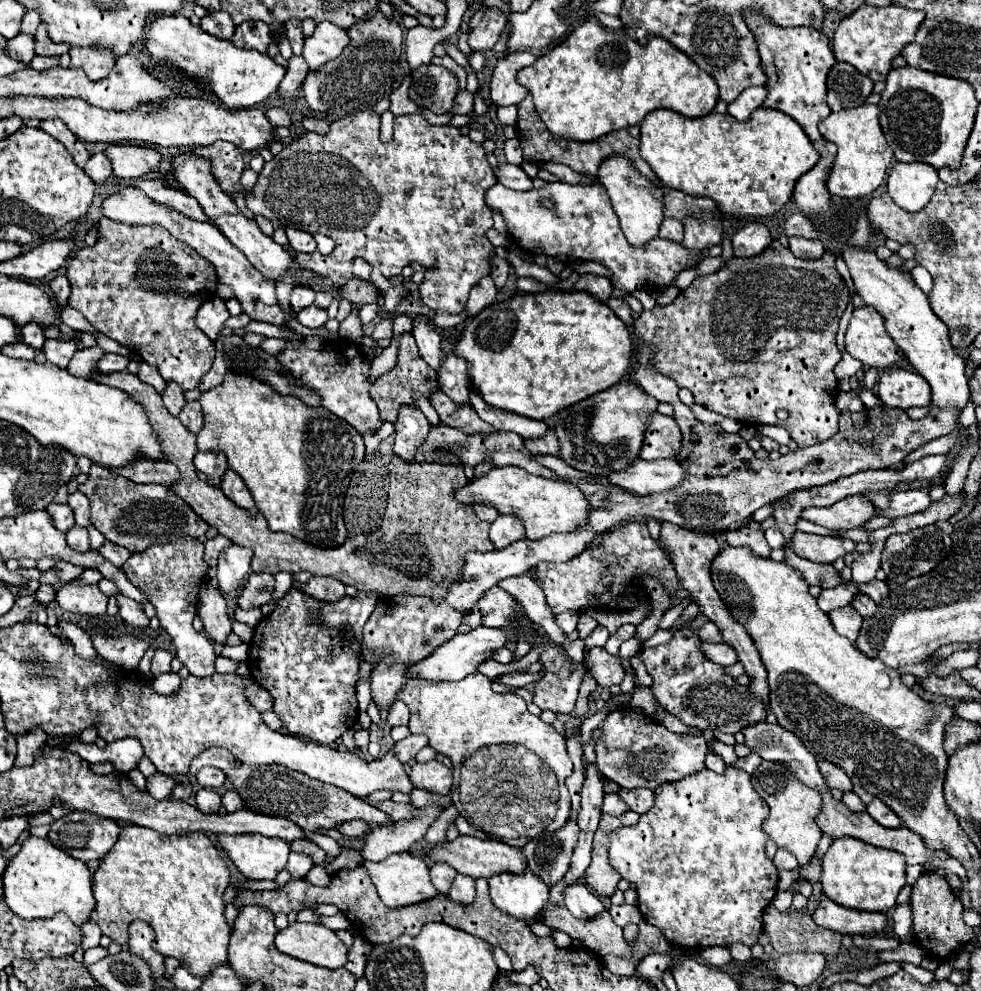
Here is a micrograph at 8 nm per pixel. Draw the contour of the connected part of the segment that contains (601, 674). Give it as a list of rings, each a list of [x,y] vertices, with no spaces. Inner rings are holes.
[[[593,648],[585,654],[585,664],[591,676],[597,680],[599,686],[613,686],[621,684],[625,678],[625,670],[621,666],[621,658],[607,654],[605,648]]]

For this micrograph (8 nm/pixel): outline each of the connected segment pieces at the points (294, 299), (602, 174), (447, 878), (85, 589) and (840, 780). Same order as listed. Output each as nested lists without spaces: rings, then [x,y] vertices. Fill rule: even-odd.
[[[297,286],[297,288],[293,288],[293,292],[291,292],[291,310],[293,312],[299,312],[299,310],[303,310],[303,308],[307,308],[311,302],[313,302],[313,298],[315,298],[315,290],[311,290],[311,288],[305,288],[305,286]]]
[[[611,156],[599,168],[599,182],[605,186],[613,210],[619,216],[621,230],[631,246],[645,246],[653,238],[657,238],[661,222],[663,222],[663,190],[639,176],[635,166],[625,156]]]
[[[435,862],[435,864],[431,866],[431,882],[433,882],[433,886],[435,886],[441,894],[447,894],[447,890],[451,888],[455,876],[457,876],[457,872],[455,872],[455,868],[451,868],[449,864]]]
[[[75,582],[57,590],[57,604],[63,612],[81,616],[103,616],[107,610],[107,596],[97,586],[81,586]]]
[[[819,760],[819,770],[823,774],[823,778],[827,780],[827,788],[831,790],[839,790],[839,792],[851,792],[853,790],[853,782],[849,780],[849,776],[835,764],[827,762],[827,760]]]

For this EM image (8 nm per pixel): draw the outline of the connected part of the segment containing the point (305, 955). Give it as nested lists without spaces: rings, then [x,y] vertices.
[[[293,922],[277,934],[275,946],[283,954],[323,968],[341,968],[347,962],[347,946],[323,924]]]

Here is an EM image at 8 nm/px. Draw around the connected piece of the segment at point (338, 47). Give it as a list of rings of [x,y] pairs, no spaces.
[[[317,24],[315,32],[305,40],[303,58],[309,64],[309,70],[319,70],[325,62],[335,60],[345,46],[349,46],[349,34],[335,24]]]

